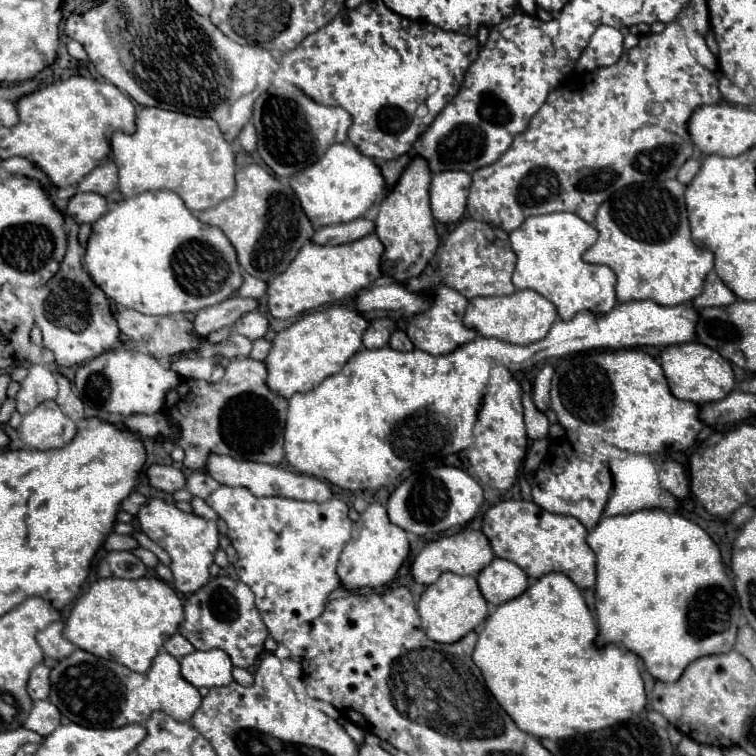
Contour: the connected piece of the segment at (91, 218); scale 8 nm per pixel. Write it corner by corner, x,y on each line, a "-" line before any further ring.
78,192
66,206
66,216
72,216
78,224
84,224
84,222
96,222
102,214
108,212
108,204
106,204
106,198
100,196
100,194
84,194
84,192

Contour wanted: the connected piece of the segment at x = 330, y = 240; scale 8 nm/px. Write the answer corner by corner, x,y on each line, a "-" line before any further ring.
356,218
346,224
332,224
332,226
322,226
316,230
312,236
312,242
316,244
344,244
344,242
354,242
374,230
374,222
366,218

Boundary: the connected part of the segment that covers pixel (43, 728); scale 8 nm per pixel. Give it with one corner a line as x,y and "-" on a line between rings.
38,700
34,702
34,708
26,718
24,726
38,732
40,736
48,736
60,726
60,710
48,700

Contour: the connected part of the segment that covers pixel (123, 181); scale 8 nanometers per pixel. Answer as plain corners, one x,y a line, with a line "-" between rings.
142,108
136,118
136,132
116,132
112,154
120,170
120,192
136,196
148,190
172,190
192,212
202,212
230,198
236,190
236,152
224,140
216,120
196,118
162,108

